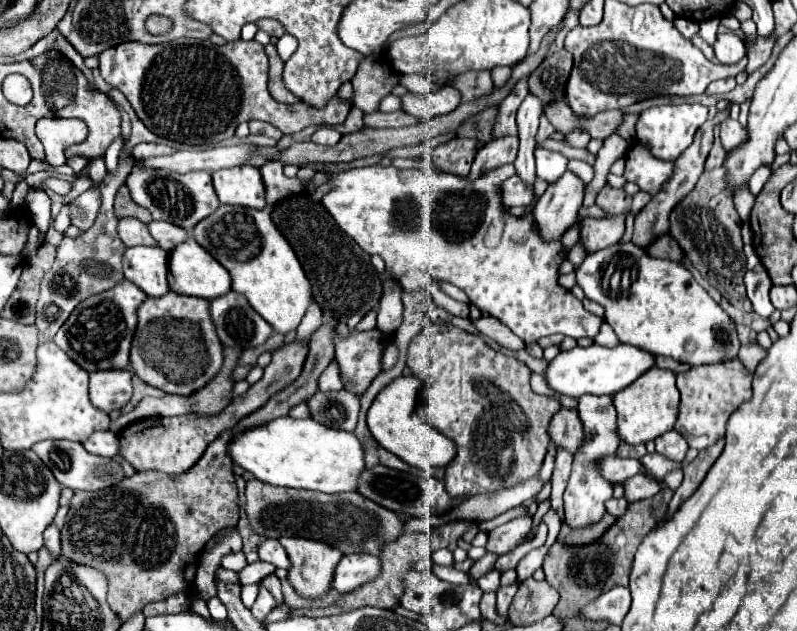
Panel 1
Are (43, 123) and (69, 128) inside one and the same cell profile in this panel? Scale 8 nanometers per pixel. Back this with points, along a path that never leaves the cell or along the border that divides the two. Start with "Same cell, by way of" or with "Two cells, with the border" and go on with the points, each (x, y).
Same cell, by way of (56, 128)

